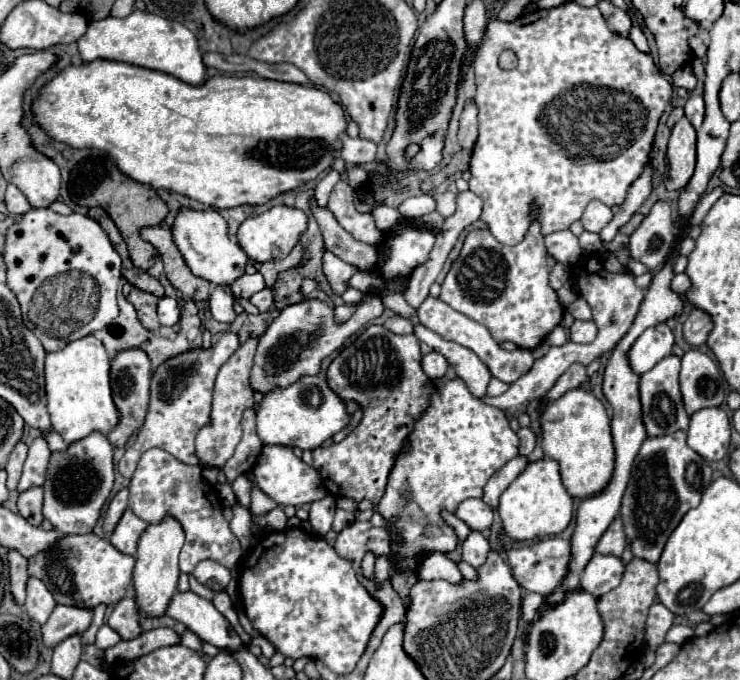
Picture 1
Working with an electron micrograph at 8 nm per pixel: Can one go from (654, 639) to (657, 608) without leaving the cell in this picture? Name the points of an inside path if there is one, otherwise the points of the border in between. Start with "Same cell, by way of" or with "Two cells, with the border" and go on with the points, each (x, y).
Same cell, by way of (668, 621)

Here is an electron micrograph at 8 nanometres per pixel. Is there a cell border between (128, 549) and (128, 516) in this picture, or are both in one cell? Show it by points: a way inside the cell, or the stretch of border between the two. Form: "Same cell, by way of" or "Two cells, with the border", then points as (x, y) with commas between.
Same cell, by way of (129, 548)

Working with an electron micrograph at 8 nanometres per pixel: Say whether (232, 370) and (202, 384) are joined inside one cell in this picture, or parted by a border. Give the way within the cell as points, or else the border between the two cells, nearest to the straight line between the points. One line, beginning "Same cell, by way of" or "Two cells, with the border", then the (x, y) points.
Two cells, with the border (211, 423), (212, 394), (214, 393), (219, 369), (223, 366), (223, 363), (226, 363), (233, 356), (233, 353), (237, 351), (240, 344)

